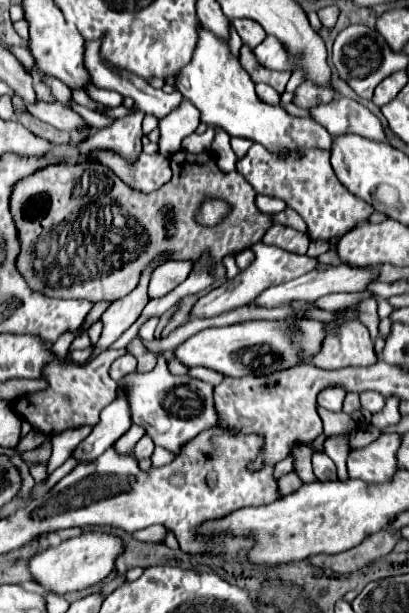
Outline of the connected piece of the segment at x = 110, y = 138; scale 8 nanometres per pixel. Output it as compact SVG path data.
M133 108L127 116L117 118L111 126L97 130L97 134L93 134L93 138L89 138L89 142L77 144L79 154L85 156L89 150L99 148L99 150L121 150L121 154L125 154L125 158L135 158L141 152L143 118L145 118L145 112Z

